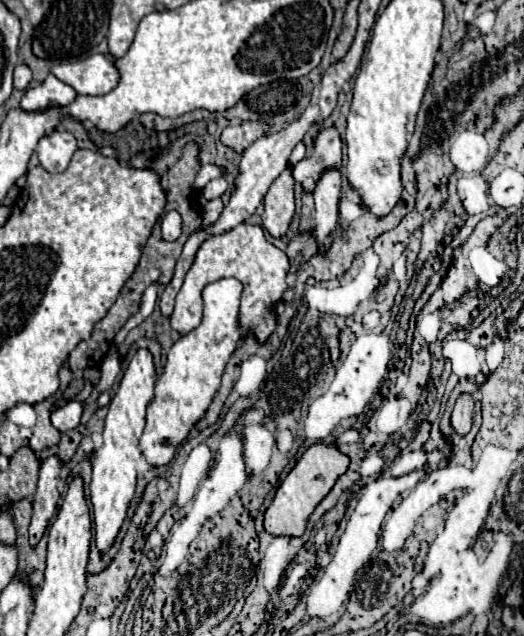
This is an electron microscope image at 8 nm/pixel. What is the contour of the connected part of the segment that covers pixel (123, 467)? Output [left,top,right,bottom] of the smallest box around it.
[91,349,155,553]

